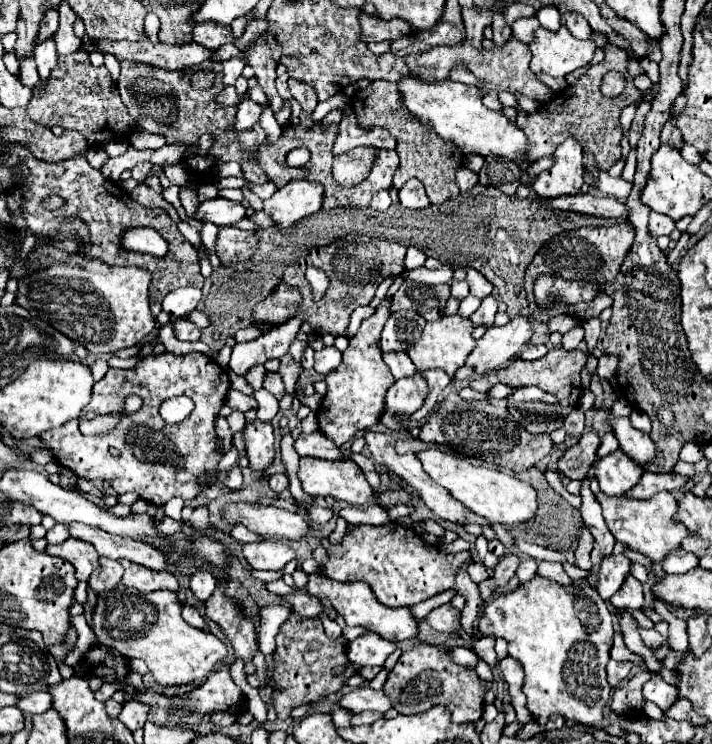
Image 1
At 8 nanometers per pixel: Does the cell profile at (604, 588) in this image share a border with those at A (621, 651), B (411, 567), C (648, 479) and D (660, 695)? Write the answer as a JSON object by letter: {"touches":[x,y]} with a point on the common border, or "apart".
{"A":"apart","B":"apart","C":"apart","D":"apart"}

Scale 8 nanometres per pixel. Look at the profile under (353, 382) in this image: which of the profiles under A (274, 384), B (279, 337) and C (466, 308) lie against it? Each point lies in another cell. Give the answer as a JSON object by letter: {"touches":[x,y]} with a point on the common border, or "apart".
{"A":"apart","B":"apart","C":"apart"}

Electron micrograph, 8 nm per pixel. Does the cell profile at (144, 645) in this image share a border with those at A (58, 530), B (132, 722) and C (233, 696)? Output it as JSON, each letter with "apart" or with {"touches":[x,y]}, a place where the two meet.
{"A":"apart","B":"apart","C":{"touches":[211,673]}}

